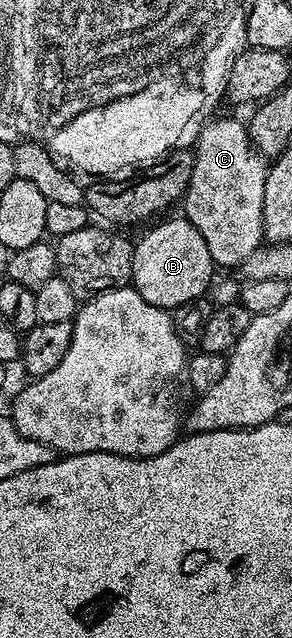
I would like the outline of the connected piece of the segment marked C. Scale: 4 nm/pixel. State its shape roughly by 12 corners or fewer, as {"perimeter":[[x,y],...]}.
{"perimeter":[[230,117],[202,127],[180,202],[215,266],[263,244],[268,165]]}

